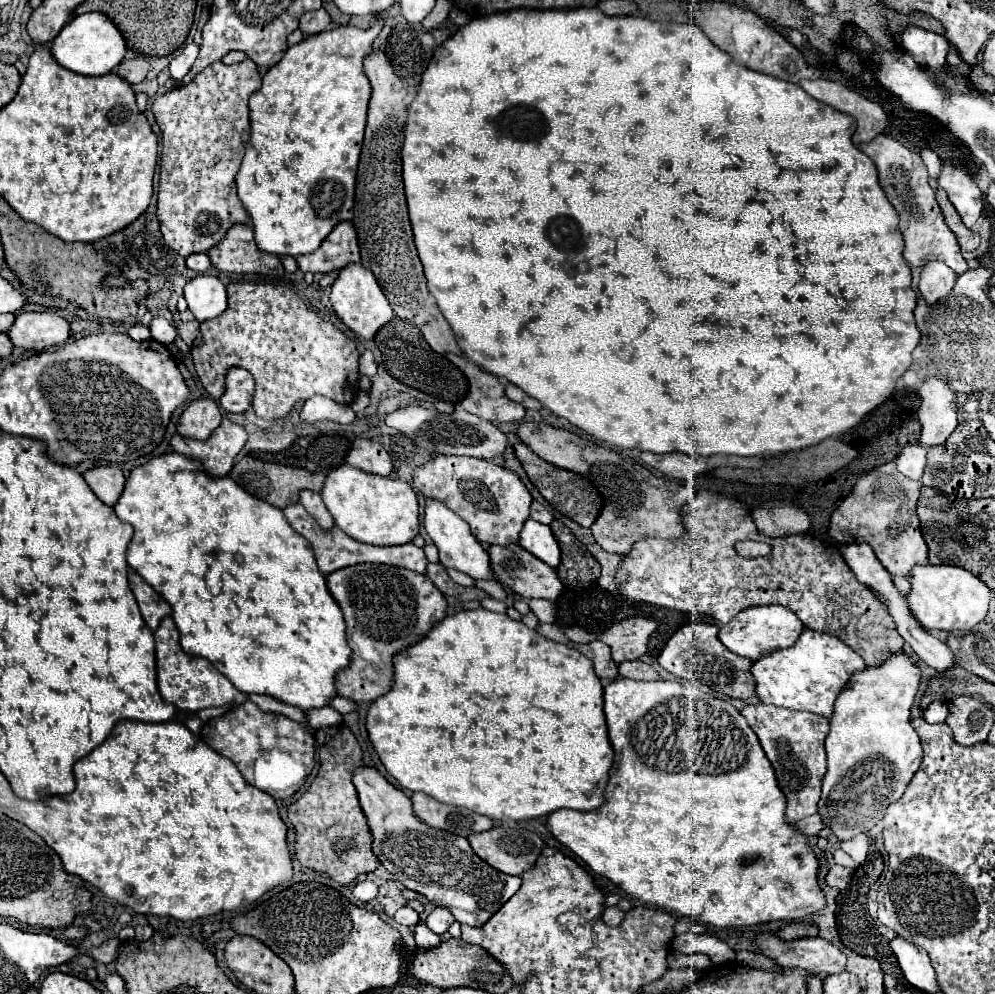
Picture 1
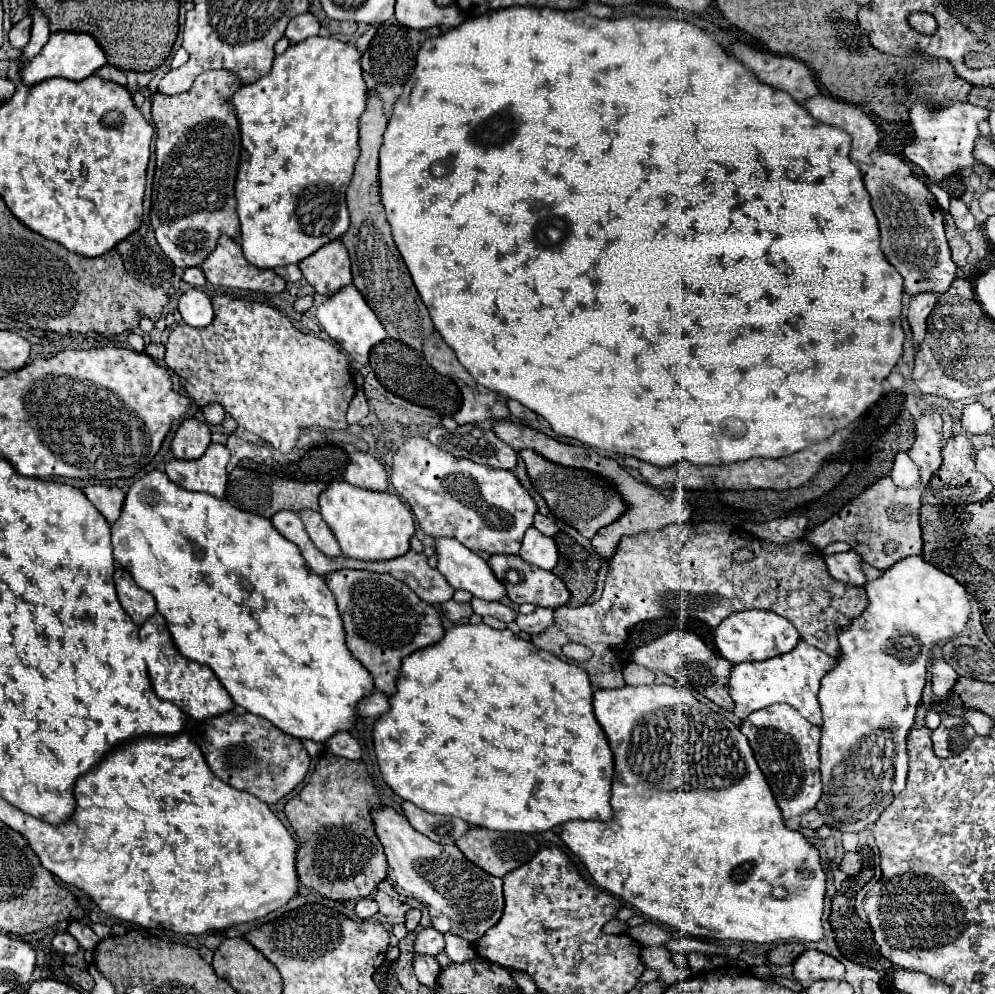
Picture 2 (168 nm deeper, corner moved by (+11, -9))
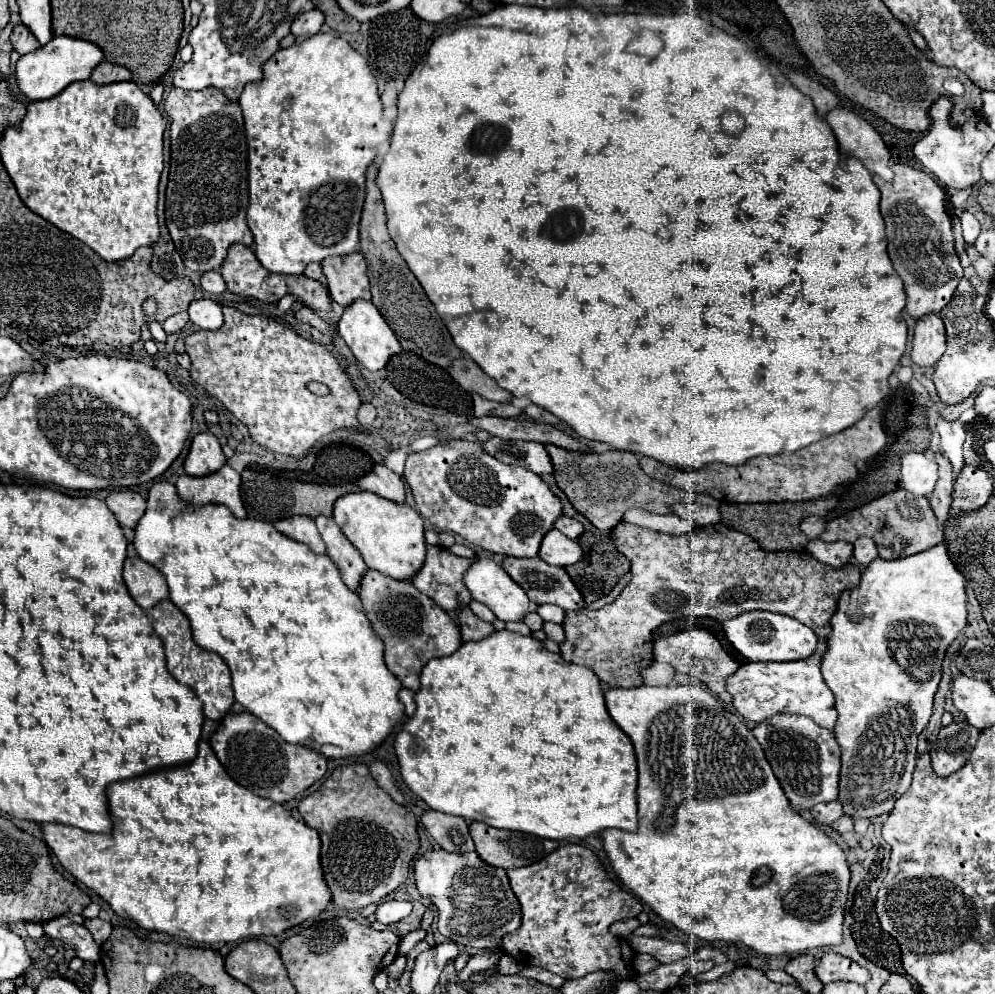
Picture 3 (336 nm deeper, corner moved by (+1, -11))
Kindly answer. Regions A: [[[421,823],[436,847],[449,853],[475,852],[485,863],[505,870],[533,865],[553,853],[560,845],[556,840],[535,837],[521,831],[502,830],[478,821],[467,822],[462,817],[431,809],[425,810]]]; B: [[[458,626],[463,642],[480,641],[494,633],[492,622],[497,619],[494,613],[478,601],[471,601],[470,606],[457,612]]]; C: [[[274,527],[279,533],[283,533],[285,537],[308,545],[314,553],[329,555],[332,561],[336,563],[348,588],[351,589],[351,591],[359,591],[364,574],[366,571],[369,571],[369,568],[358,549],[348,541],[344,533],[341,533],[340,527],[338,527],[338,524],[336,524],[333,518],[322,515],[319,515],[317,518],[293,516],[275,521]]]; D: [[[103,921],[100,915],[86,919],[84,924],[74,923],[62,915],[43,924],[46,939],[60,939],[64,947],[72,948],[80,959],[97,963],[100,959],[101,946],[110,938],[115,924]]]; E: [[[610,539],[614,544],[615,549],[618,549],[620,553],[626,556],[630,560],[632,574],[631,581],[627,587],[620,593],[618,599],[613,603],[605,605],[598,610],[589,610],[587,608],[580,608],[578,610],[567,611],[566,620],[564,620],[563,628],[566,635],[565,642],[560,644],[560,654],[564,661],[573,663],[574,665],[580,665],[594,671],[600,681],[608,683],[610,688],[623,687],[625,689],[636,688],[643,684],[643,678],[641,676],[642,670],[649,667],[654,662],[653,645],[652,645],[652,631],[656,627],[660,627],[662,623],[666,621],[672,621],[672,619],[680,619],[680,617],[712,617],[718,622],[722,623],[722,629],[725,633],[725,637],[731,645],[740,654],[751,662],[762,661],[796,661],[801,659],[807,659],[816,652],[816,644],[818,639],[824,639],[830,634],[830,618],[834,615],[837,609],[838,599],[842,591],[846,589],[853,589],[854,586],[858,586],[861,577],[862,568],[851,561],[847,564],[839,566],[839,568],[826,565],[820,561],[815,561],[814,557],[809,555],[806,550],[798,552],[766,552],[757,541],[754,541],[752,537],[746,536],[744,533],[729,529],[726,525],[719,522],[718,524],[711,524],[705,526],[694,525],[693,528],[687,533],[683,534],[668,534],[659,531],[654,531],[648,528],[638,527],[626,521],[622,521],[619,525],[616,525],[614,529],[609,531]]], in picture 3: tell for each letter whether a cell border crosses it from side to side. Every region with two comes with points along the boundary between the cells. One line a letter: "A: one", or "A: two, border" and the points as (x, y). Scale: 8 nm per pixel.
A: two, border (469, 822), (468, 831), (473, 840), (475, 851)
B: two, border (469, 607), (476, 615), (490, 624)
C: two, border (315, 518), (314, 522), (319, 537), (324, 543), (325, 553)
D: two, border (83, 924), (95, 942), (100, 946)
E: two, border (722, 623), (727, 618), (747, 610), (770, 610), (788, 614), (803, 622), (818, 638)

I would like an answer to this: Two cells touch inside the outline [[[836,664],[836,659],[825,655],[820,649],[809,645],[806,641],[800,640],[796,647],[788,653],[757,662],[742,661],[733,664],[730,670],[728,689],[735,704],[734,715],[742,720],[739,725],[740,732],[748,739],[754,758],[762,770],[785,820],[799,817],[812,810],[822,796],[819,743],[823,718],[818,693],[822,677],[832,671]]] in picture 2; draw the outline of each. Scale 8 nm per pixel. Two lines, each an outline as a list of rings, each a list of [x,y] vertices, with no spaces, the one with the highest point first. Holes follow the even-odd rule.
[[[802,640],[788,653],[757,662],[742,661],[733,664],[728,689],[735,704],[734,715],[744,720],[754,711],[781,703],[794,707],[795,711],[812,725],[821,727],[823,718],[818,699],[821,680],[836,664],[836,659]]]
[[[776,703],[748,715],[739,728],[749,741],[782,817],[792,819],[815,808],[823,792],[819,771],[821,727],[812,725],[794,707]]]

